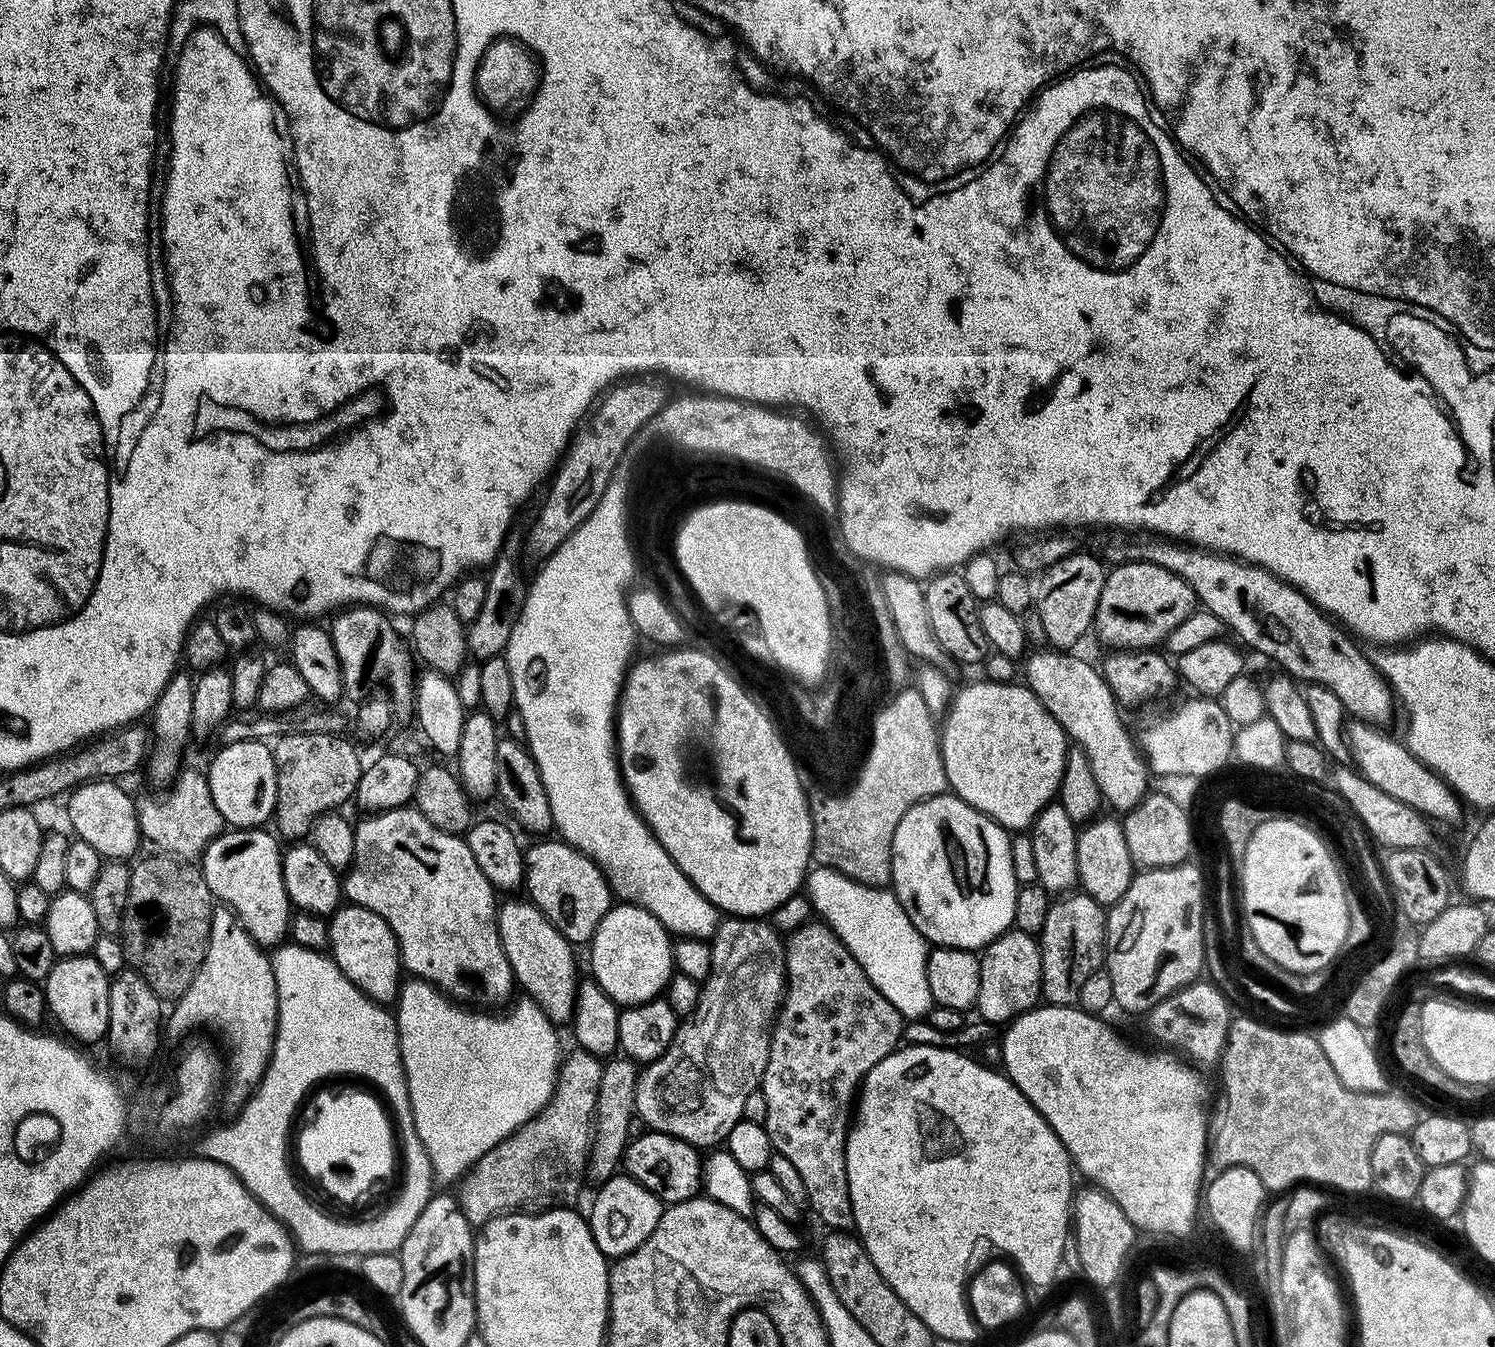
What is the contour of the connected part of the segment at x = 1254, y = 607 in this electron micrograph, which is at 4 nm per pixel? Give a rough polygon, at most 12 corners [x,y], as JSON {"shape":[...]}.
{"shape":[[1155,534],[1113,565],[1172,571],[1242,643],[1345,713],[1391,722],[1361,645],[1257,564]]}

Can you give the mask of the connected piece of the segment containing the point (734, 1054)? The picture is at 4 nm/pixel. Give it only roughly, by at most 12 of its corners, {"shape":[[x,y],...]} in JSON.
{"shape":[[728,916],[645,1129],[715,1149],[744,1119],[784,1003],[785,937]]}

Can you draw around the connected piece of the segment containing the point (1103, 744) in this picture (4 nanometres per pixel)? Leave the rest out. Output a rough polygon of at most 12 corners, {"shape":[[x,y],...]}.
{"shape":[[1036,652],[1026,687],[1119,810],[1150,771],[1095,663]]}

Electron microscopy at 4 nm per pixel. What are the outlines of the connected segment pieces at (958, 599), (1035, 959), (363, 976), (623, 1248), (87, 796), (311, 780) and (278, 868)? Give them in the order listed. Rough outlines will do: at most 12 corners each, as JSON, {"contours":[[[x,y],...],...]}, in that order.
{"contours":[[[963,575],[931,577],[924,597],[934,638],[953,661],[989,655],[978,601]],[[1003,932],[979,953],[974,1005],[1004,1026],[1041,1003],[1037,937]],[[353,903],[328,920],[342,974],[376,1003],[400,995],[388,923]],[[627,1174],[595,1189],[590,1223],[606,1258],[629,1256],[665,1205]],[[119,783],[72,789],[75,839],[105,861],[142,844],[136,800]],[[343,735],[275,741],[274,825],[303,841],[356,795],[362,763]],[[258,827],[204,851],[213,897],[255,944],[288,936],[281,841]]]}

